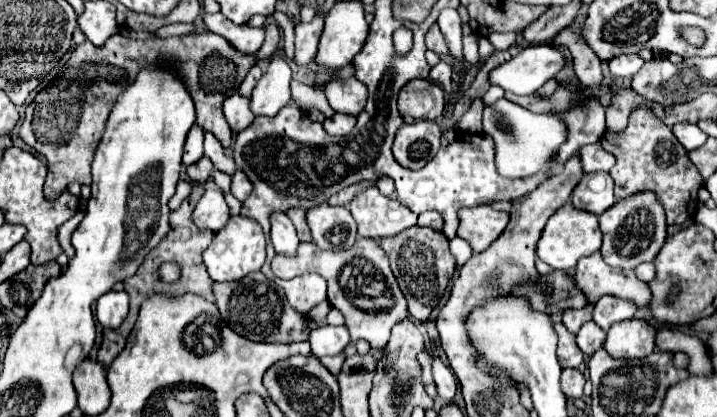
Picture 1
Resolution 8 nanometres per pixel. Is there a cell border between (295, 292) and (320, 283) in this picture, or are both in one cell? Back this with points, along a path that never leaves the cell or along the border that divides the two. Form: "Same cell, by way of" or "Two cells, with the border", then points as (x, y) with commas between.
Same cell, by way of (307, 292)

